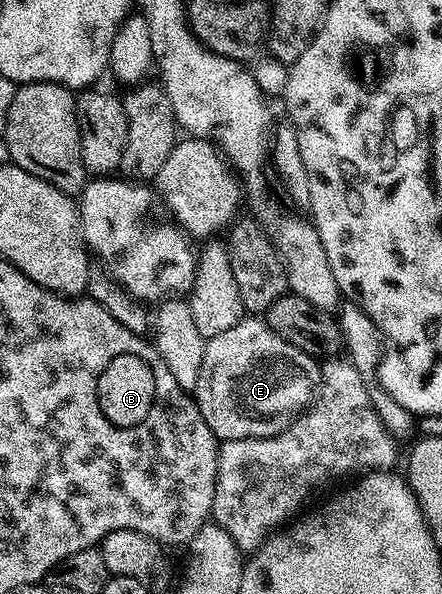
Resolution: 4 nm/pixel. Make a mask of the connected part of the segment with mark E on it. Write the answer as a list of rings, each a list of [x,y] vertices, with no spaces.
[[[243,317],[232,329],[224,329],[224,333],[206,340],[198,383],[192,394],[208,429],[218,440],[267,439],[280,434],[307,410],[319,387],[320,363],[315,356],[296,349],[296,345],[288,345],[284,337],[267,325],[265,318]]]

